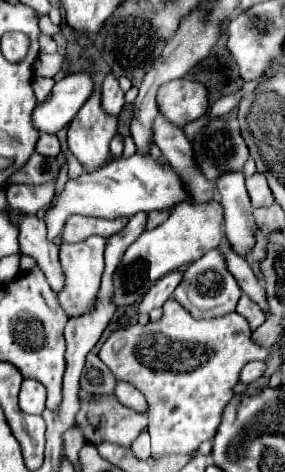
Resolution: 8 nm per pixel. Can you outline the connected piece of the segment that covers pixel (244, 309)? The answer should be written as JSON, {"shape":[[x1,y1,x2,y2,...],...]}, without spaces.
{"shape":[[243,295,239,299,239,305,237,305,237,311,249,321,249,327,251,331,255,331,263,321,265,321,265,313,259,309,259,305,255,305,247,295]]}

